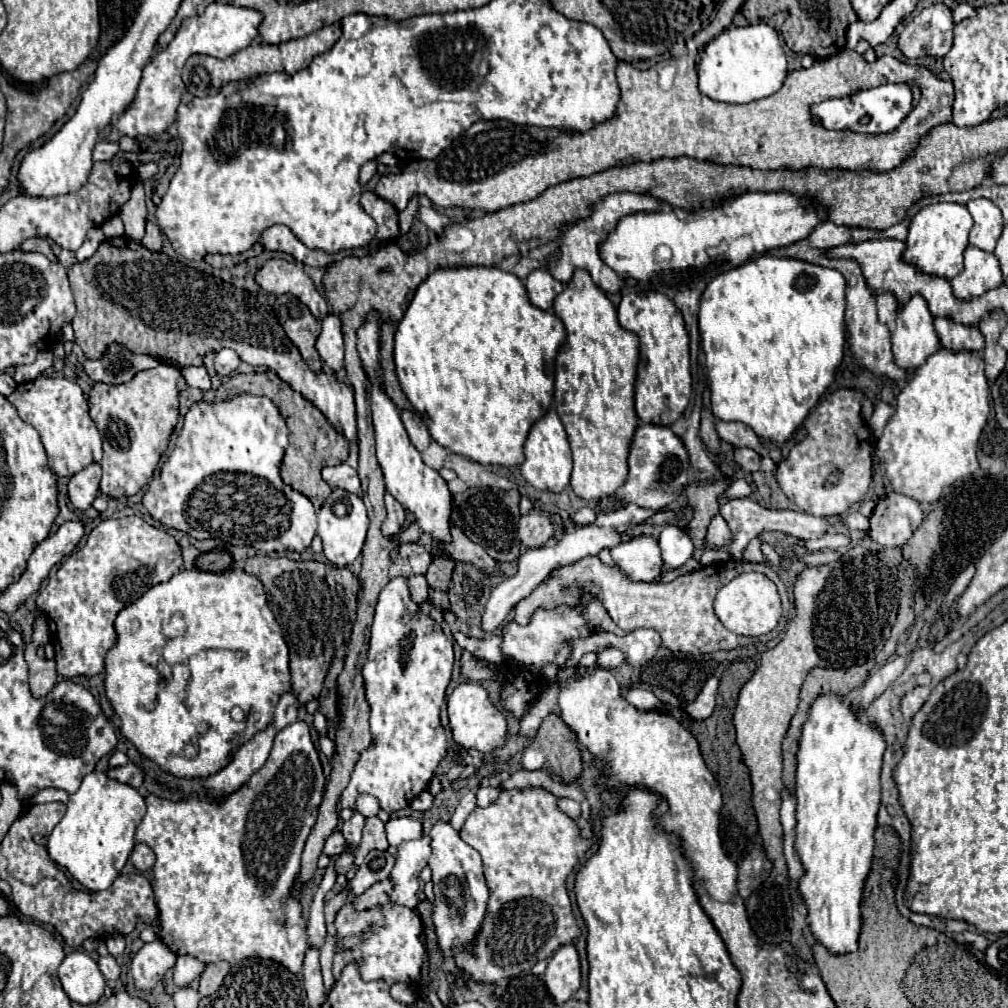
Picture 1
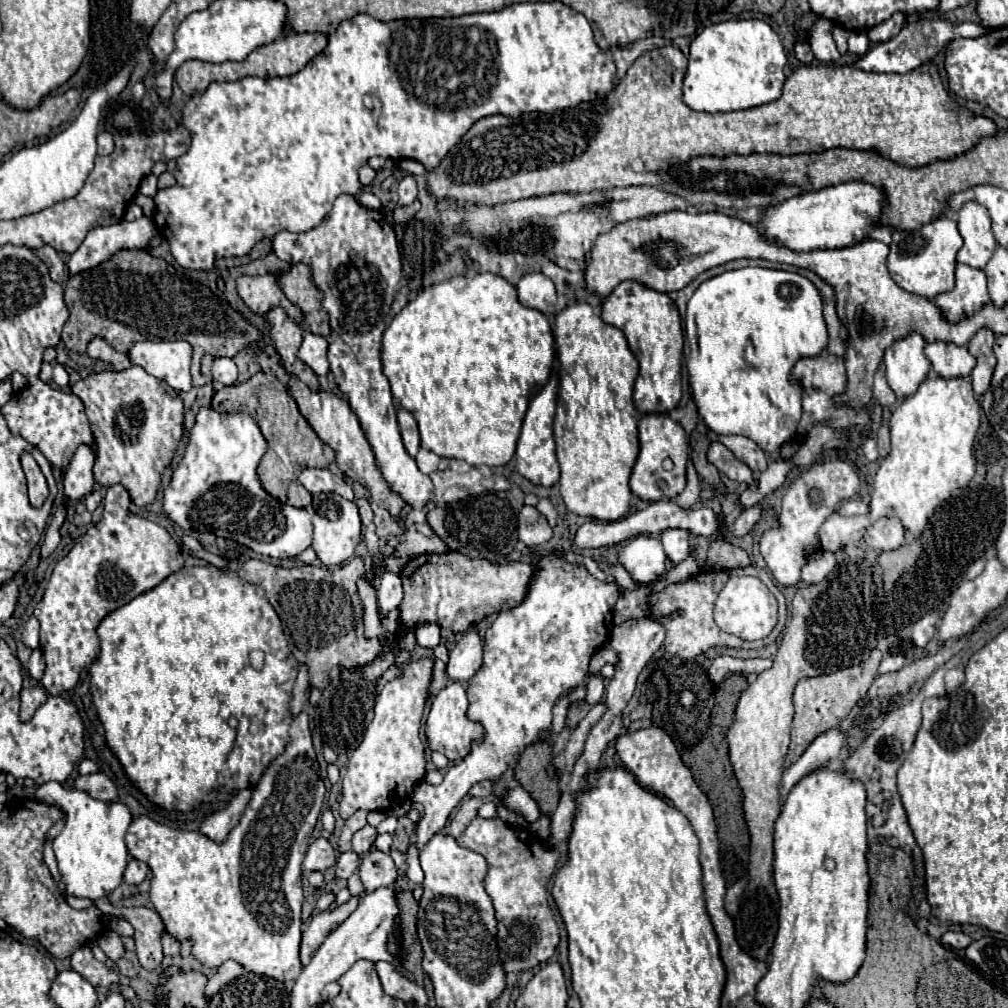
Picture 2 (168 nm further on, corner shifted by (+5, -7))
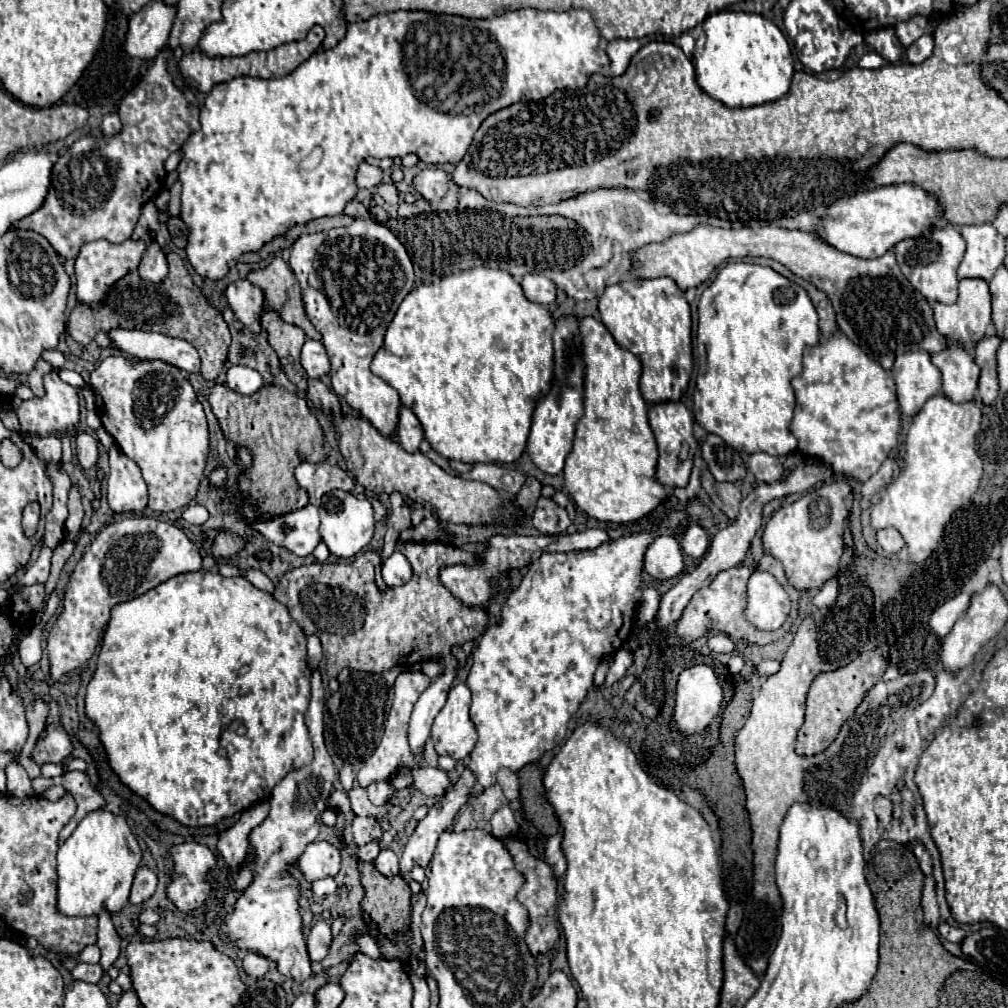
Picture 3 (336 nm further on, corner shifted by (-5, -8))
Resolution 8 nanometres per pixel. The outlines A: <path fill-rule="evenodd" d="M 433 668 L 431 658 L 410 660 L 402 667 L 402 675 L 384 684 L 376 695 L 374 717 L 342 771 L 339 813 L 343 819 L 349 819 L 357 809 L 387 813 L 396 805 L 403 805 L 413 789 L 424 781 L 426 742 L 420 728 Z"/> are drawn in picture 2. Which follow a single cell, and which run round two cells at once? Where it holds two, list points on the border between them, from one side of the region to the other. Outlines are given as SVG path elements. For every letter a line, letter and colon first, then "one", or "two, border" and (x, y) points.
A: one

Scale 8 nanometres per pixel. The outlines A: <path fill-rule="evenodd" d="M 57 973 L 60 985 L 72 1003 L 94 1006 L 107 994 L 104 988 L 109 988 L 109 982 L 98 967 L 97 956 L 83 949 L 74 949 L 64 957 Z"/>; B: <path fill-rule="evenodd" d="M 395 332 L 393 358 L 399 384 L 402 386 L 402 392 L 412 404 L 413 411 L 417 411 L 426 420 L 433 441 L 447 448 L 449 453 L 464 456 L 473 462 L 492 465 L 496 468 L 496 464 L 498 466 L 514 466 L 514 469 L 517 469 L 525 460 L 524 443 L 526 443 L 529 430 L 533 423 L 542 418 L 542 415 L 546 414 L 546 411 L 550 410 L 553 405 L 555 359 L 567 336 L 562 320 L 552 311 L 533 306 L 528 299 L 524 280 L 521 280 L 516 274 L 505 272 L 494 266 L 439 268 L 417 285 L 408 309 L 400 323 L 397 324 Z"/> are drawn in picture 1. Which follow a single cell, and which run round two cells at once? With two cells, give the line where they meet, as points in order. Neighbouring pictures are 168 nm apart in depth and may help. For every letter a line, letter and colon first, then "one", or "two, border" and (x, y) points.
A: one
B: one

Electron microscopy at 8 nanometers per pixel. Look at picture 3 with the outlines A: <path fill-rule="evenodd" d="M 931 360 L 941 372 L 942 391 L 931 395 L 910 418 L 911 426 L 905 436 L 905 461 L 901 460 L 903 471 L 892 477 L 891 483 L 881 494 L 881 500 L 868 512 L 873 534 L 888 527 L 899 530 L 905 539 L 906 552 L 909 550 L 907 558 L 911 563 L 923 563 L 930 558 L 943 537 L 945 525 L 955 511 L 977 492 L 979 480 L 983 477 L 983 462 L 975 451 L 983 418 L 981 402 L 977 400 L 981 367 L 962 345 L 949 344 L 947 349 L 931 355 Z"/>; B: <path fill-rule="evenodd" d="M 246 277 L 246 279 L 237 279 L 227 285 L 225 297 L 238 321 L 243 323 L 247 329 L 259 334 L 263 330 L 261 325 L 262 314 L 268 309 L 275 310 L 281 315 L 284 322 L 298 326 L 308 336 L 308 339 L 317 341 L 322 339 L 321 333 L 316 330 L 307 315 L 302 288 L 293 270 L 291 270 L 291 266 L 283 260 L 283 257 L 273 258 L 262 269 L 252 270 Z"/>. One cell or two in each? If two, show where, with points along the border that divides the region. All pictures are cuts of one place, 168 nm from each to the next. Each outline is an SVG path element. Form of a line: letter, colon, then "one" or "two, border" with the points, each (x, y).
A: two, border (941, 392), (955, 402), (962, 402), (968, 398), (976, 399)
B: two, border (246, 279), (262, 291), (266, 308)

